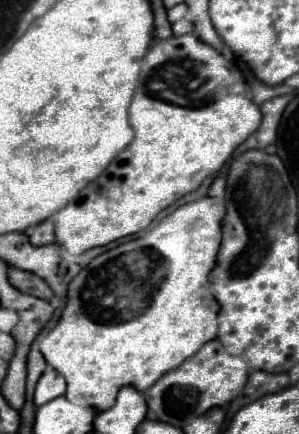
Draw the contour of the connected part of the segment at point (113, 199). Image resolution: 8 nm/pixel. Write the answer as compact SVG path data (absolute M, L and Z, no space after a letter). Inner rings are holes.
M195 34L157 40L145 54L141 66L141 84L129 106L129 122L135 130L133 142L97 180L89 182L73 202L53 216L55 242L73 256L145 230L161 210L171 206L177 198L197 190L207 176L221 170L235 148L261 124L261 110L249 98L243 74Z

